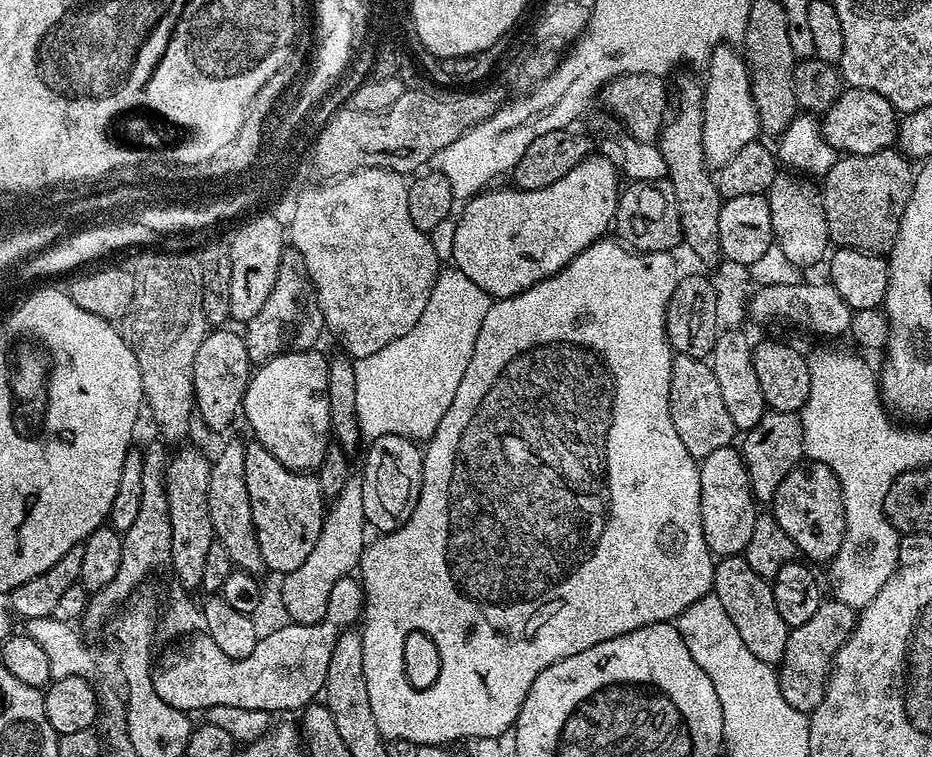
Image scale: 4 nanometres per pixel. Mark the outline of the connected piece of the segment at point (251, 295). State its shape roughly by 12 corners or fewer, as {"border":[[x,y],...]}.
{"border":[[253,215],[232,236],[230,317],[262,310],[286,228]]}

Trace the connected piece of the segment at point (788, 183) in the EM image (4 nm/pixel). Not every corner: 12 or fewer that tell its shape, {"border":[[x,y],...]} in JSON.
{"border":[[777,173],[766,193],[776,247],[807,270],[830,248],[824,197]]}

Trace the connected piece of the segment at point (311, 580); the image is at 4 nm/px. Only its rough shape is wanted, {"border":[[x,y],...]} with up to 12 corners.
{"border":[[360,476],[331,501],[306,562],[283,577],[287,619],[326,614],[334,582],[355,573],[366,521]]}

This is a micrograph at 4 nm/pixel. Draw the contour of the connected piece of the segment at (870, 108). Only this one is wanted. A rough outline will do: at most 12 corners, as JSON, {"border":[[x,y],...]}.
{"border":[[845,87],[823,113],[840,154],[897,143],[896,107],[874,90]]}

